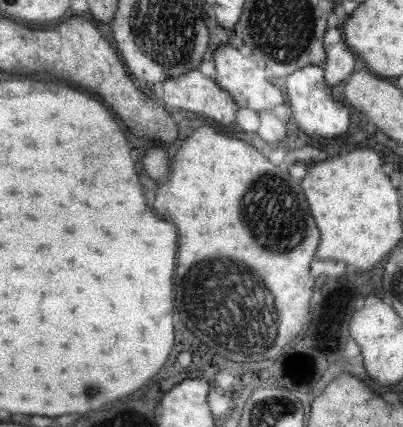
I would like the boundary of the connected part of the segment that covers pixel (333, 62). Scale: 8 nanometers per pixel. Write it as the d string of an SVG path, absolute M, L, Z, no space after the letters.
M337 27L329 29L325 33L325 49L327 50L327 60L324 68L324 77L329 85L338 85L341 81L346 81L355 71L355 57L347 49L341 31Z

